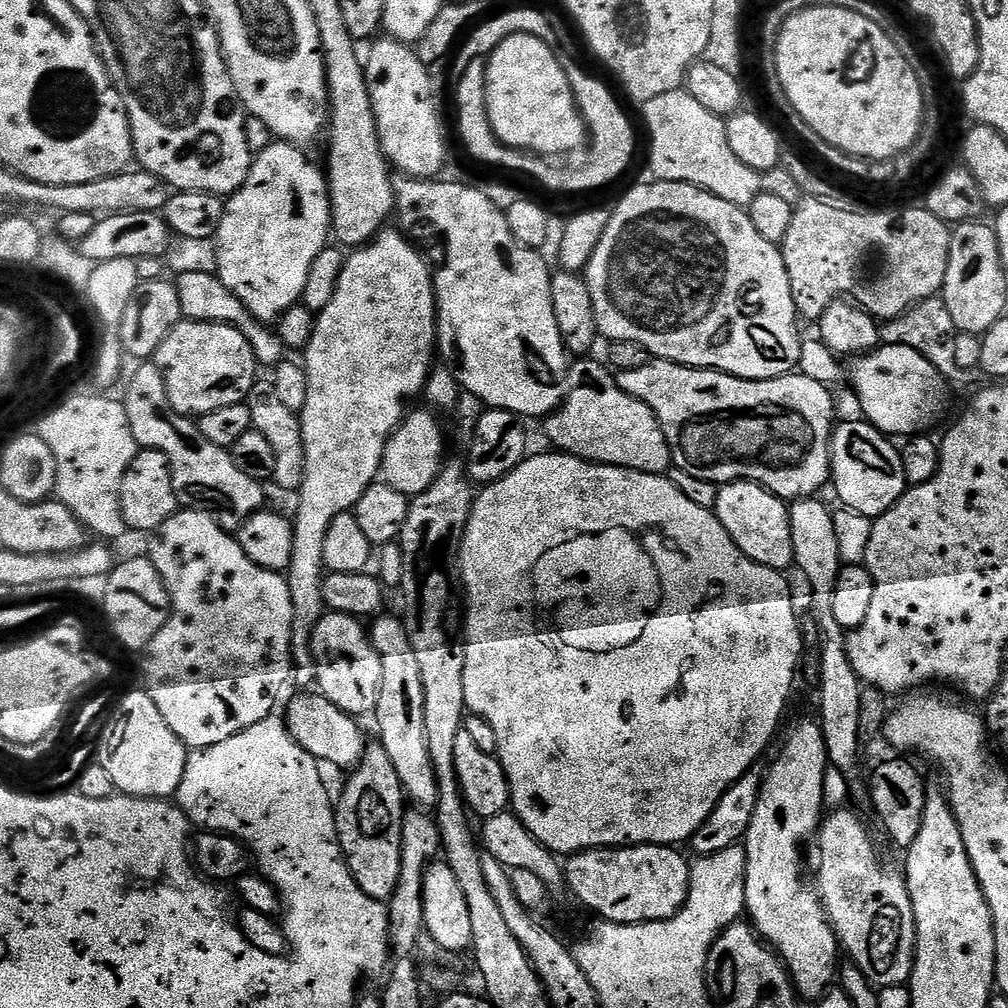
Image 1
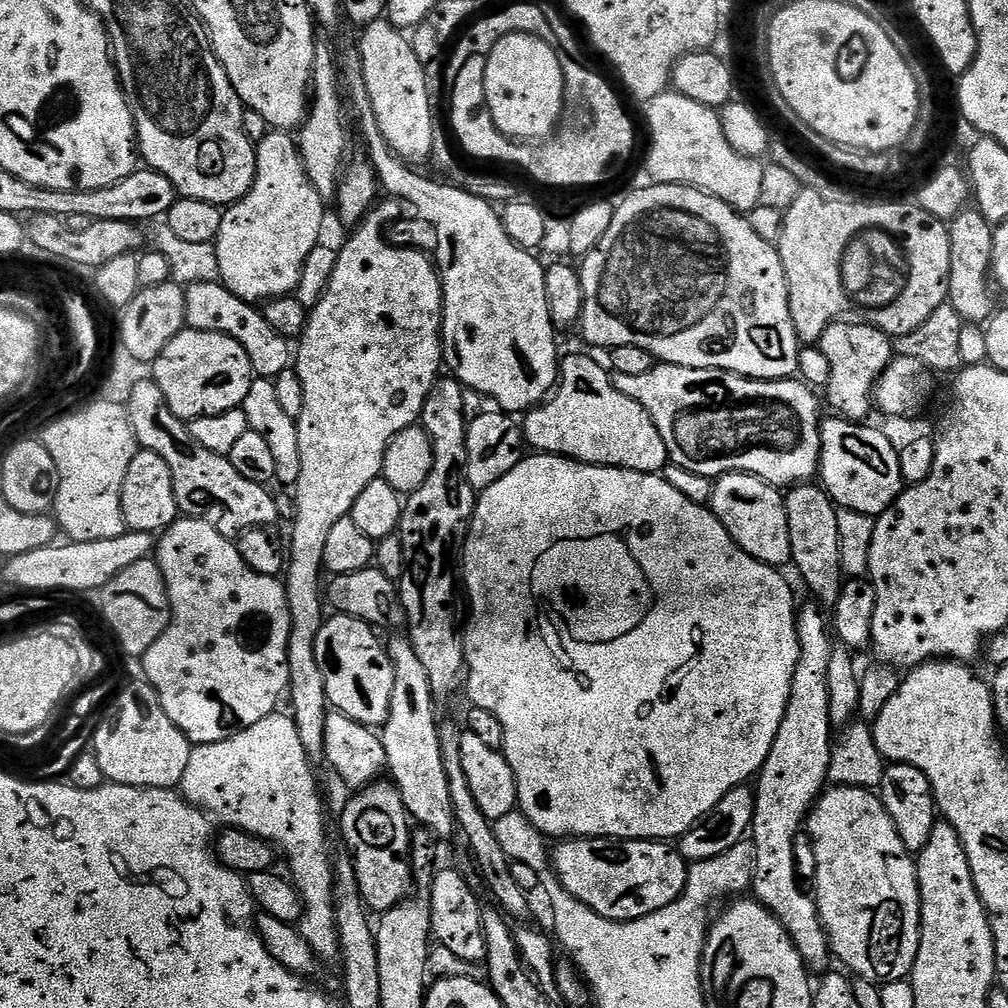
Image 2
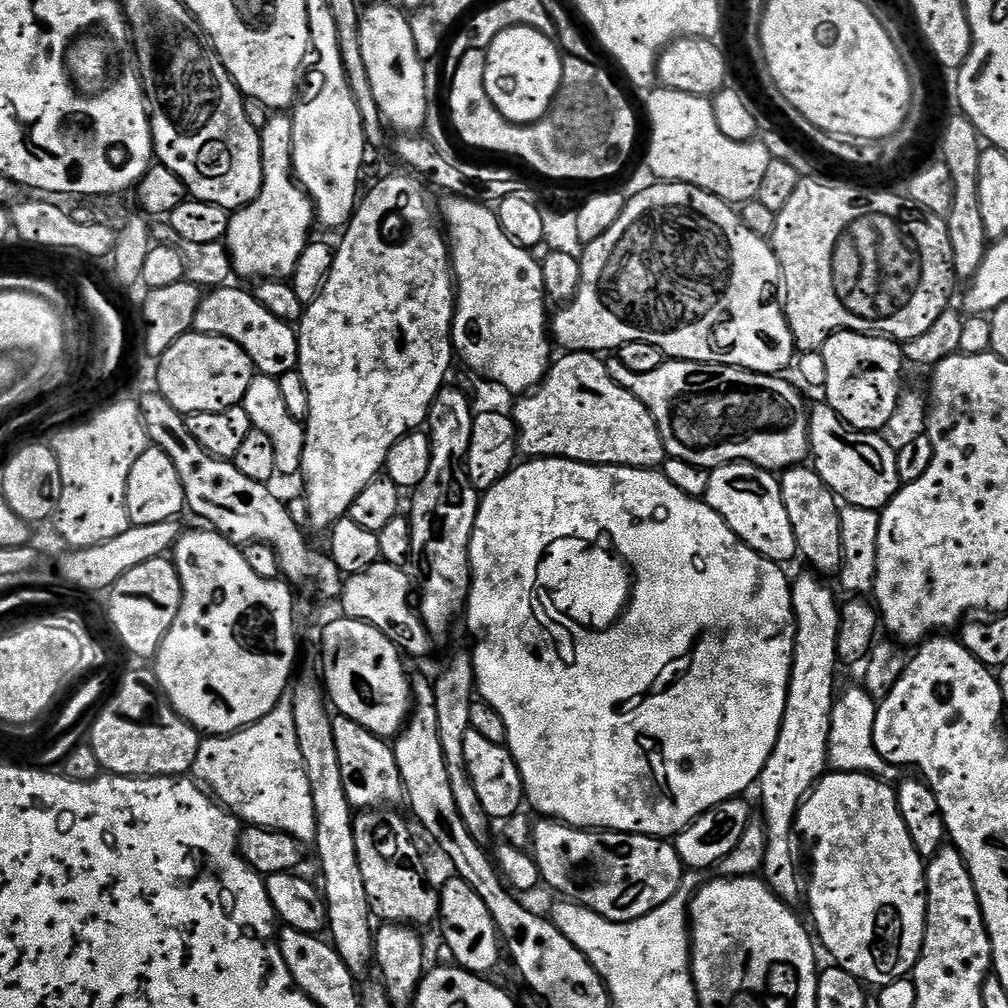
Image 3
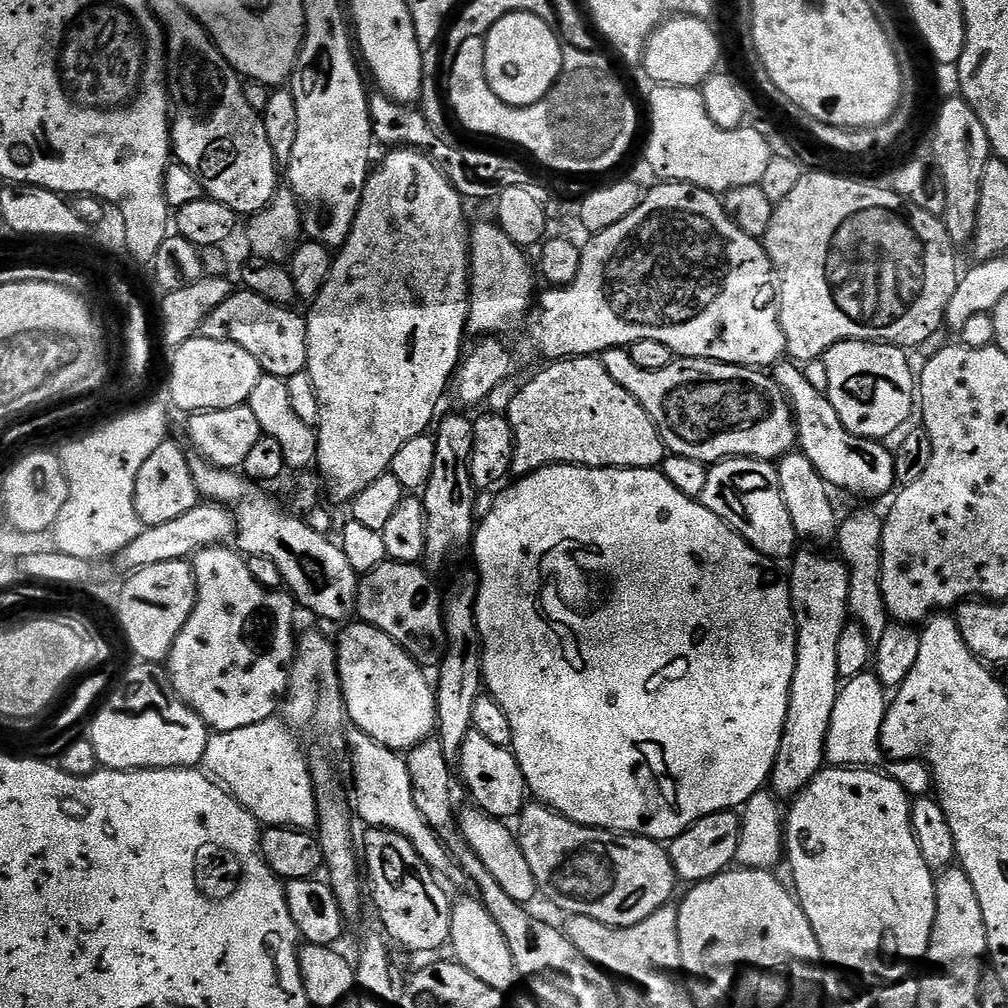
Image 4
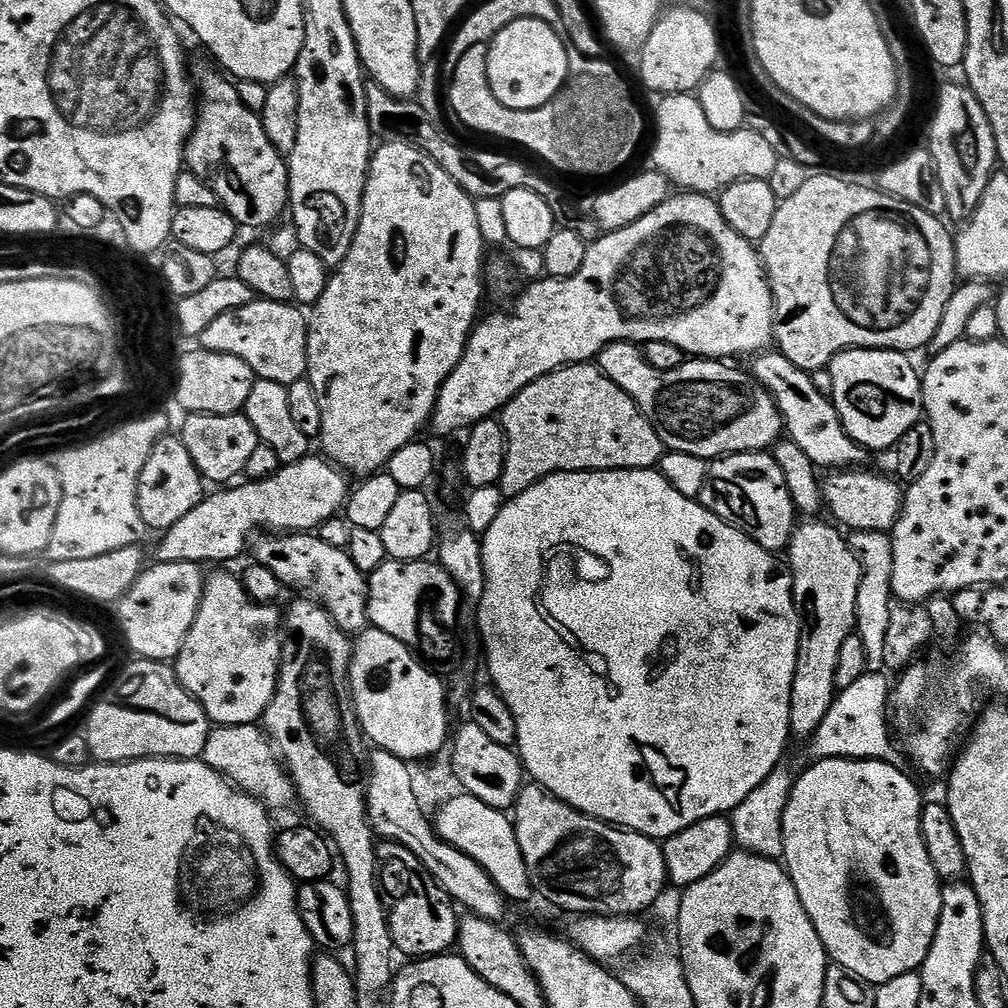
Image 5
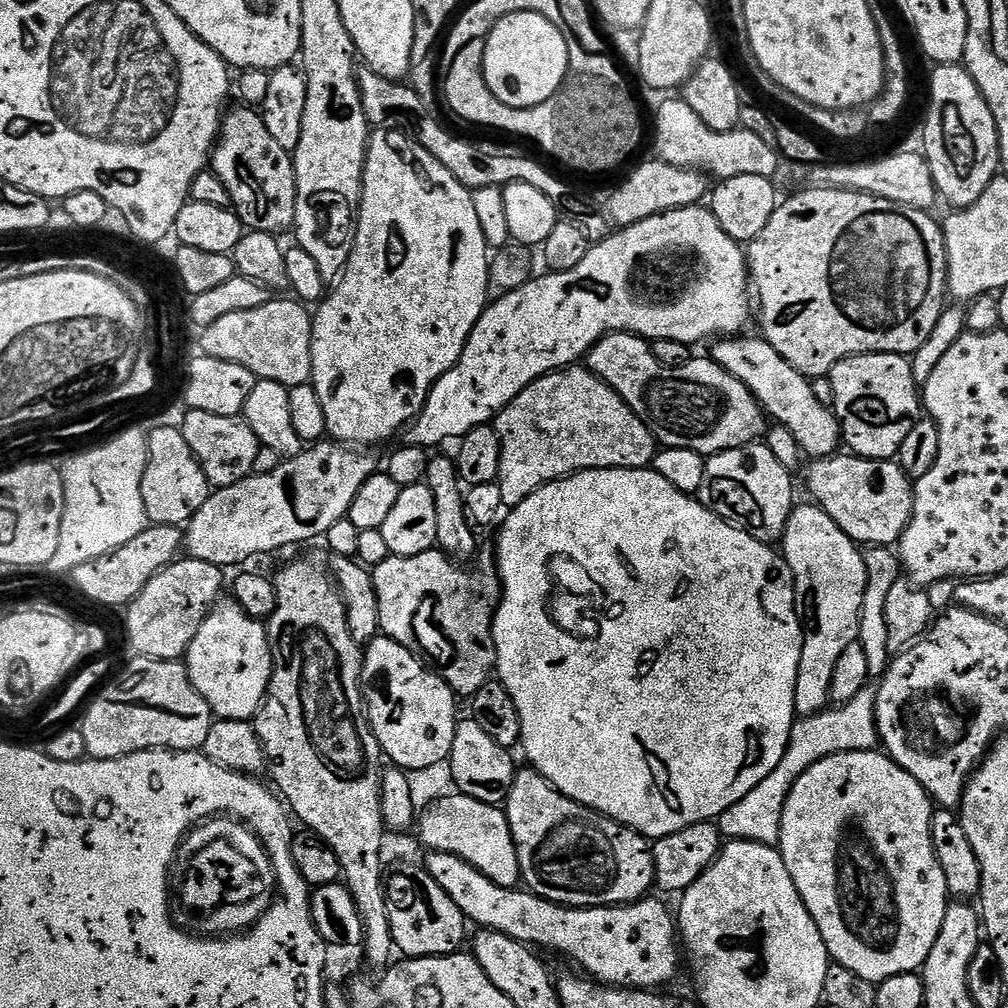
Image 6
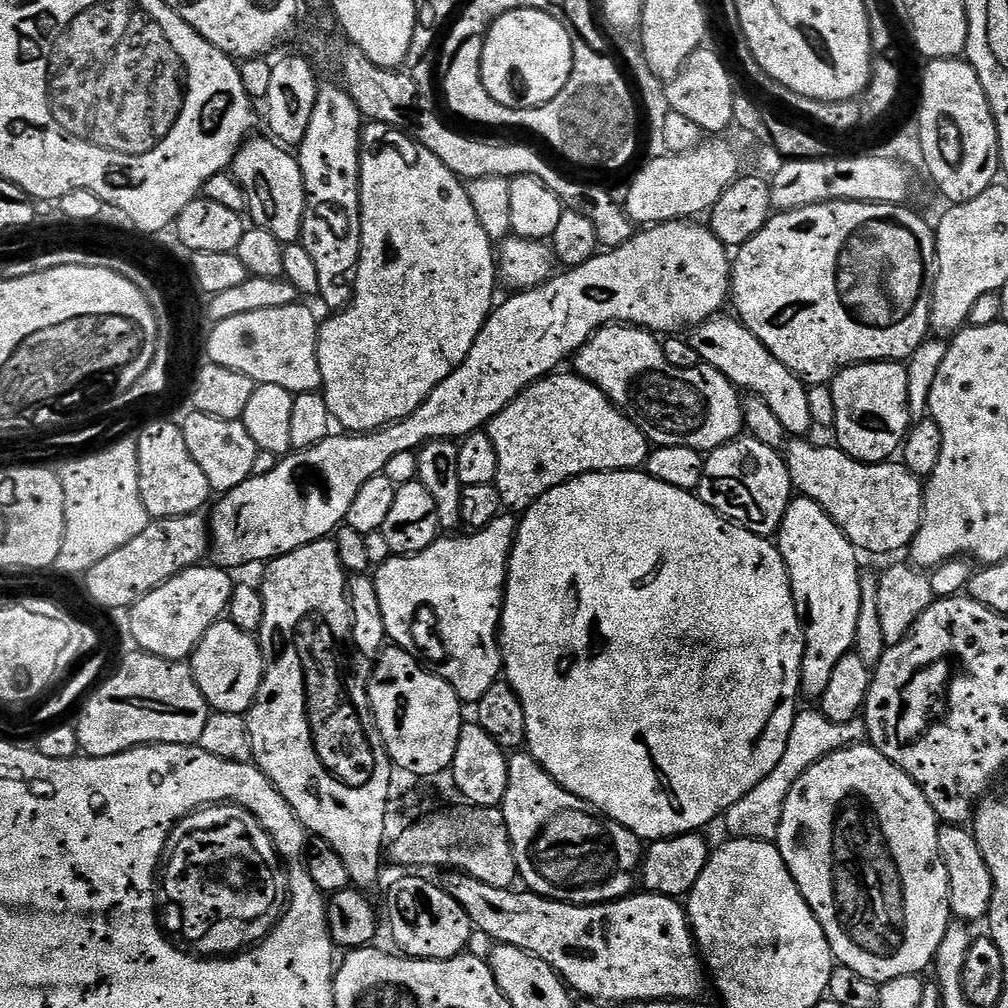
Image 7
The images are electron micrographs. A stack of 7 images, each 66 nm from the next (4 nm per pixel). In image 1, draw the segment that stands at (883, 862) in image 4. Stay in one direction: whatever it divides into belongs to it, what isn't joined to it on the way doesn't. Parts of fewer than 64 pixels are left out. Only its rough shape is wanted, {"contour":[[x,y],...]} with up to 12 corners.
{"contour":[[836,812],[818,829],[822,903],[843,951],[904,986],[916,919],[903,871]]}

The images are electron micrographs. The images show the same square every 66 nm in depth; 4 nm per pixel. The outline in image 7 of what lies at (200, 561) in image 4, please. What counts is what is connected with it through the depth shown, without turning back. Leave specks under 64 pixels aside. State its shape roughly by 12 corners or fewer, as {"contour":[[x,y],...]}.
{"contour":[[222,618],[190,667],[209,709],[244,714],[266,661],[257,637]]}

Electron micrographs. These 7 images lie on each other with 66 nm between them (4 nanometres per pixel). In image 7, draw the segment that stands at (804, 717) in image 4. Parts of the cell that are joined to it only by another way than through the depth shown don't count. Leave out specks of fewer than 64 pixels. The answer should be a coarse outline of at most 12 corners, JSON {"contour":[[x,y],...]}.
{"contour":[[818,502],[778,547],[804,625],[800,690],[826,694],[856,642],[858,550]]}

